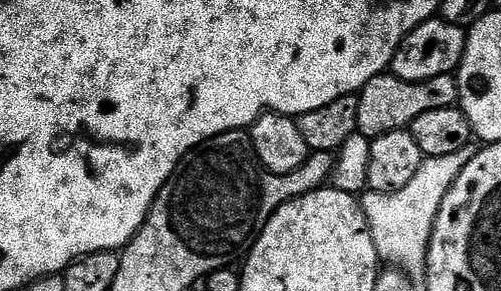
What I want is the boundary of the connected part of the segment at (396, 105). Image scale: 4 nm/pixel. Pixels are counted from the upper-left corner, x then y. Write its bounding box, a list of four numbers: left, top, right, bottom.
[357,73,458,139]

